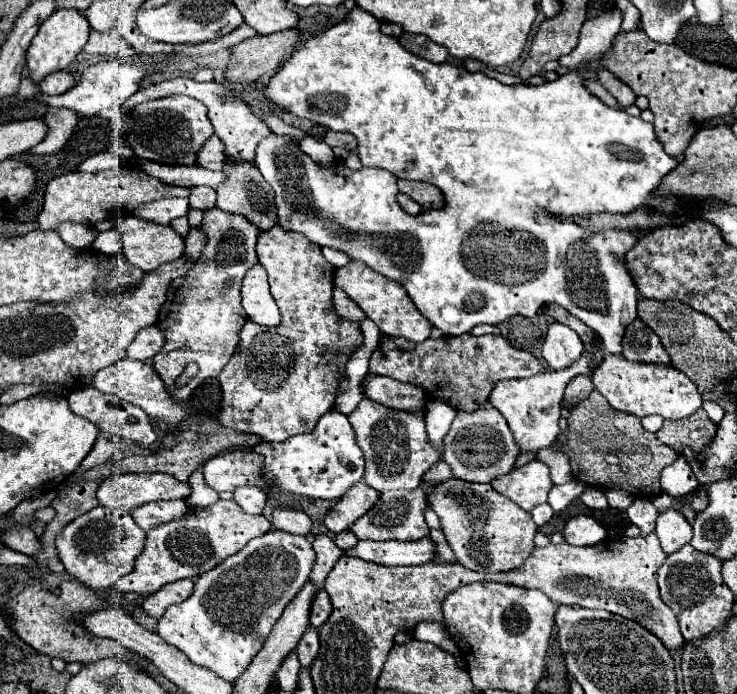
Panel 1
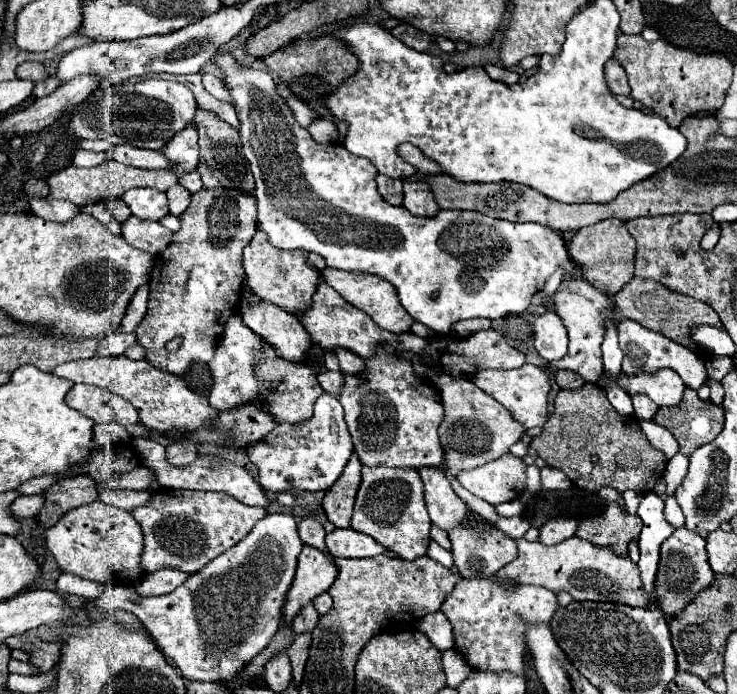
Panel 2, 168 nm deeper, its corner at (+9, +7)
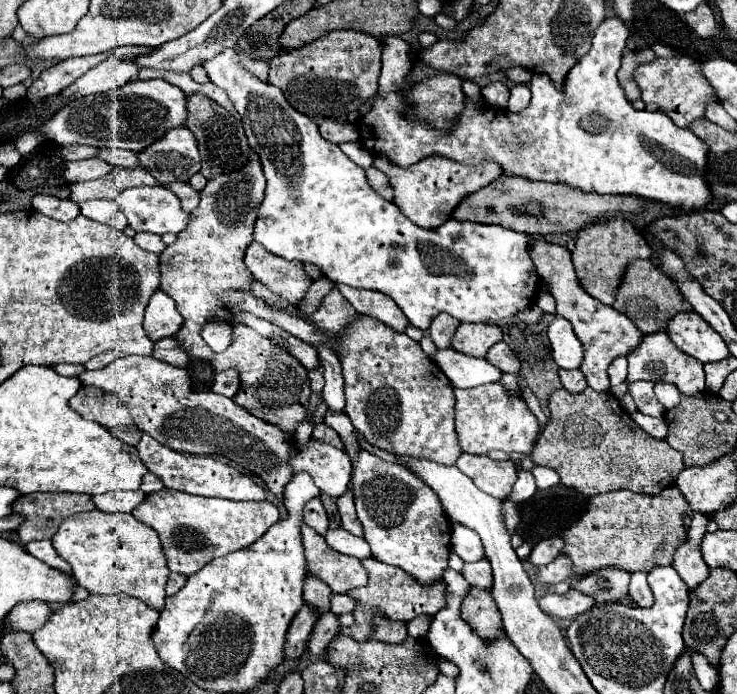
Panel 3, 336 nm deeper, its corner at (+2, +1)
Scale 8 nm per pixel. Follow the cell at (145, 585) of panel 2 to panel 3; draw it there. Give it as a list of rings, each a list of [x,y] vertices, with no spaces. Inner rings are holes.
[[[171,573],[169,575],[169,579],[167,579],[167,587],[165,587],[165,591],[167,591],[167,595],[173,595],[175,591],[179,591],[183,585],[185,585],[185,575],[179,575],[179,573]]]

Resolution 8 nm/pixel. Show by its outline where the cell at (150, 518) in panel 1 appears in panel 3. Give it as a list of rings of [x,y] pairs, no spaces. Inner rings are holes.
[[[137,489],[137,491],[109,491],[103,495],[93,495],[91,499],[95,503],[95,509],[99,509],[99,511],[131,513],[145,499],[145,493],[141,489]]]

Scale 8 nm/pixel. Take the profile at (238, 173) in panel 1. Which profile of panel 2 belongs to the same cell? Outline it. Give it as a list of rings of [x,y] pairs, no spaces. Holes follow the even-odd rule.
[[[202,109],[196,111],[194,115],[194,125],[200,133],[200,165],[198,165],[198,173],[202,175],[202,183],[206,189],[218,189],[218,187],[226,187],[226,189],[240,189],[244,193],[252,193],[254,191],[254,177],[248,165],[248,159],[244,157],[242,151],[242,143],[240,143],[240,135],[236,129],[232,129],[230,125],[226,125],[222,119],[218,119],[214,113],[206,113]]]

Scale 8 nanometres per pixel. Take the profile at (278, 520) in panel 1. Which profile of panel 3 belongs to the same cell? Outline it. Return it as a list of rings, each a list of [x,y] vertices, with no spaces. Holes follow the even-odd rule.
[[[143,433],[141,441],[137,443],[137,451],[145,467],[155,473],[167,489],[185,491],[191,495],[203,495],[203,497],[221,497],[221,499],[233,499],[233,501],[259,501],[265,499],[265,489],[259,487],[255,481],[251,481],[247,475],[239,473],[237,469],[215,461],[213,457],[197,457],[197,455],[185,455],[173,449],[163,447],[159,441],[155,441],[151,435]]]

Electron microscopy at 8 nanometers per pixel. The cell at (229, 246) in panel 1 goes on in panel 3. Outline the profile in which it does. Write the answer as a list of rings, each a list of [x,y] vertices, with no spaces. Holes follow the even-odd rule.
[[[251,151],[249,161],[243,167],[243,171],[219,175],[217,179],[207,181],[205,189],[201,191],[201,203],[191,213],[189,227],[183,233],[179,233],[177,241],[173,245],[165,247],[165,251],[159,255],[159,261],[161,261],[161,289],[175,299],[179,313],[185,317],[185,325],[175,337],[179,339],[183,349],[187,349],[187,353],[193,355],[193,357],[199,357],[199,359],[211,359],[213,357],[213,351],[201,339],[199,331],[207,321],[211,321],[211,319],[217,321],[213,313],[223,307],[223,301],[219,301],[219,293],[223,289],[249,289],[247,285],[251,283],[251,271],[245,267],[243,255],[245,255],[247,245],[253,241],[253,223],[257,219],[257,207],[263,201],[263,193],[265,193],[263,167],[261,167],[261,161],[259,161],[257,153]]]

